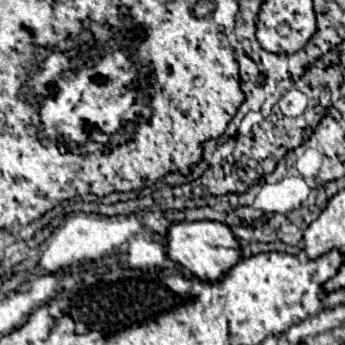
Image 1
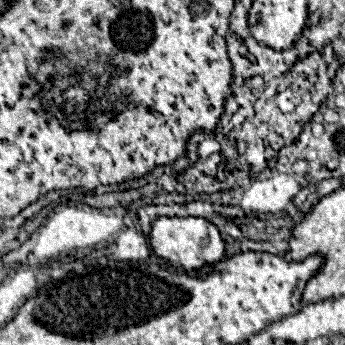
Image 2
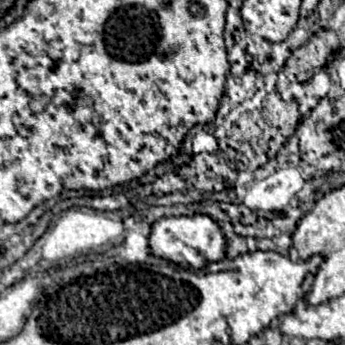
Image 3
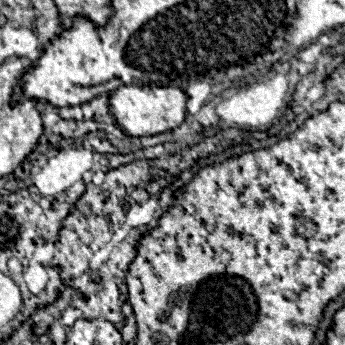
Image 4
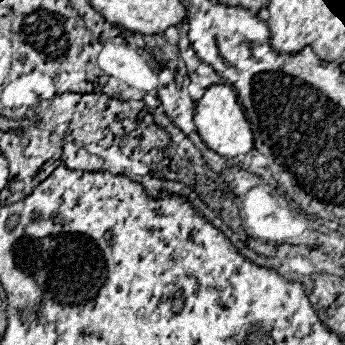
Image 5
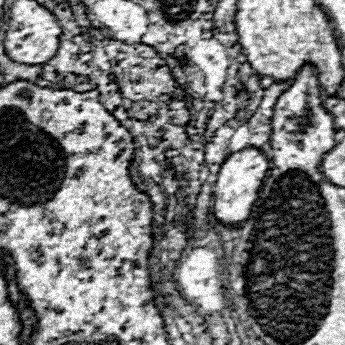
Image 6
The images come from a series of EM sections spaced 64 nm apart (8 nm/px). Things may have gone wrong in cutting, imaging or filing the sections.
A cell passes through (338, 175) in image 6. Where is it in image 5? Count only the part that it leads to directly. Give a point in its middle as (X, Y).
(304, 13)

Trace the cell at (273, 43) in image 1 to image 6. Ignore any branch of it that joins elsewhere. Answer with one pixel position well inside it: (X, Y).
(32, 35)

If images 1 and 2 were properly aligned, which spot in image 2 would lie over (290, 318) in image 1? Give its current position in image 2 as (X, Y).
(277, 319)

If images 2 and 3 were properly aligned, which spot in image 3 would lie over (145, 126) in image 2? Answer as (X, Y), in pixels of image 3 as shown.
(146, 129)

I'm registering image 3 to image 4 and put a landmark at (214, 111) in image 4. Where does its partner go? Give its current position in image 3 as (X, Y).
(118, 229)

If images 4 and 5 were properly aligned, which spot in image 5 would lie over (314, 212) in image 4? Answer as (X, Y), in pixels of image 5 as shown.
(195, 311)

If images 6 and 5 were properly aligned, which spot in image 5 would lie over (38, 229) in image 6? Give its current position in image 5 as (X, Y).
(121, 303)

